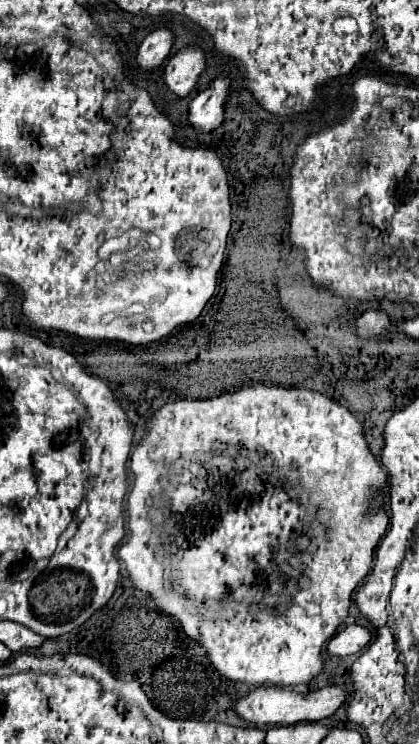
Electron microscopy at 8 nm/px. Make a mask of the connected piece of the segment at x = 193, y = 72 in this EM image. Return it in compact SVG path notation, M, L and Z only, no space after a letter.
M183 48L167 62L163 70L163 82L171 94L175 94L177 98L185 98L193 90L203 70L205 70L203 50Z

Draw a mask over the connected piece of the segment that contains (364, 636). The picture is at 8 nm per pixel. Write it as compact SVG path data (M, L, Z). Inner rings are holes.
M347 626L343 632L335 634L331 642L327 644L327 652L333 656L349 656L349 654L359 654L367 642L371 640L371 634L363 626Z

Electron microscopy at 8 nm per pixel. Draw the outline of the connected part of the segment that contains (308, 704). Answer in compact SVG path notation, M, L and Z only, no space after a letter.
M261 686L261 688L253 688L251 692L247 692L243 698L239 698L237 702L233 702L233 712L243 718L249 724L281 724L281 726L291 726L291 724L299 724L299 722L319 722L327 716L331 716L347 698L347 692L339 686L327 686L321 690L313 690L307 694L297 694L293 690L287 688L275 688L275 686Z

